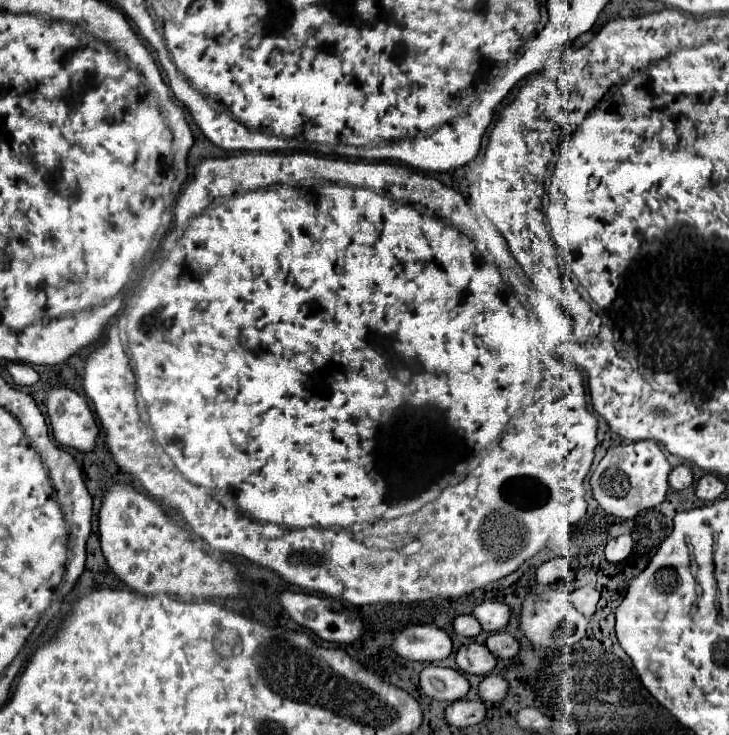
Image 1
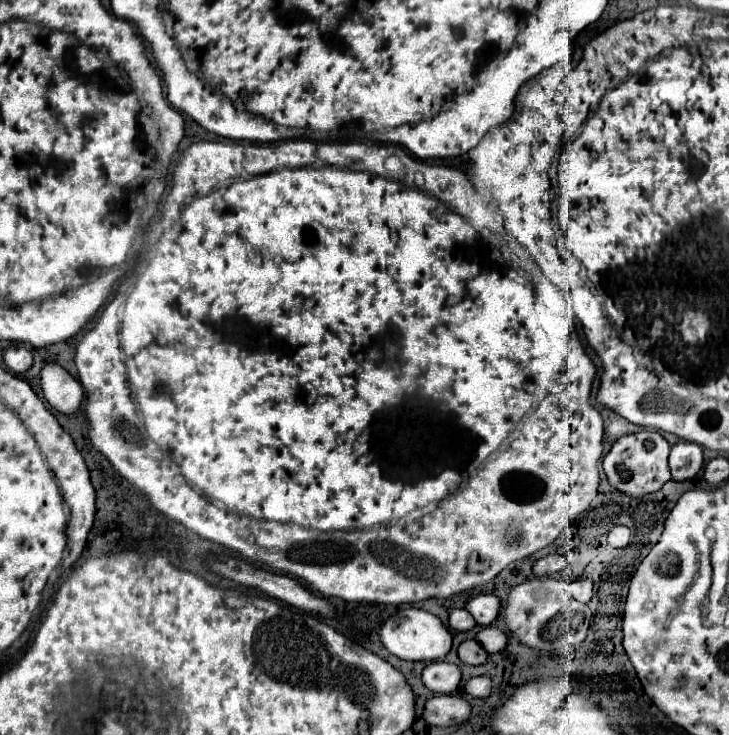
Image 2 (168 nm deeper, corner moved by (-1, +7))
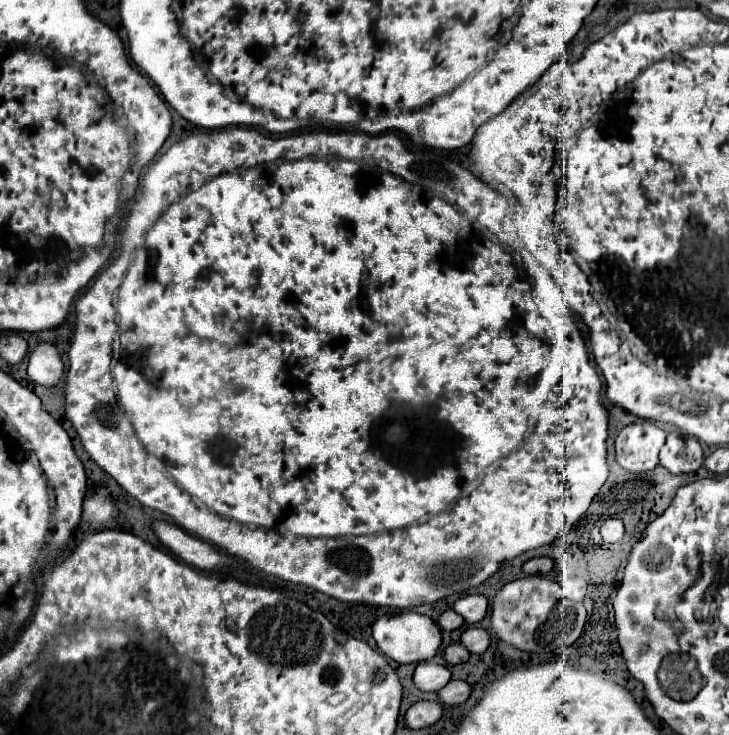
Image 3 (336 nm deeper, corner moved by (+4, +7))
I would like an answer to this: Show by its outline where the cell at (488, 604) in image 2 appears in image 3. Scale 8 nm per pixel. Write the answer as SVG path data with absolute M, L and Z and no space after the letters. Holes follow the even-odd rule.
M465 595L455 601L453 609L465 619L465 623L475 625L487 613L487 599L483 595Z

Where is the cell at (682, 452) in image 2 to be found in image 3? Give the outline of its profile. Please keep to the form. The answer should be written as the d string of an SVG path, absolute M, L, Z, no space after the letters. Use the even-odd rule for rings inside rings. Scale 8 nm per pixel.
M671 431L659 453L659 461L671 473L695 473L703 465L703 449L697 439Z

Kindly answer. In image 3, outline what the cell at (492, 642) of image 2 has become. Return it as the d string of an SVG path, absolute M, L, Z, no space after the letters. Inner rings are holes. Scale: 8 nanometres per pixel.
M467 627L461 637L459 637L459 643L463 643L469 653L485 653L485 649L489 647L491 639L489 639L489 633L481 627Z

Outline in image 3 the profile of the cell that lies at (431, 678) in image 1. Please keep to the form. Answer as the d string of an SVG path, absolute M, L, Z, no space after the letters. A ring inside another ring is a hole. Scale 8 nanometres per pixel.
M433 661L419 663L413 673L413 683L421 691L439 691L451 681L451 673L447 667L437 665Z

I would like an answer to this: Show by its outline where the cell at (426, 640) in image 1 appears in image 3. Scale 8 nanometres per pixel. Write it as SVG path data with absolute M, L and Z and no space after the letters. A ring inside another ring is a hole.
M405 611L405 613L393 613L383 615L373 623L373 639L377 641L377 647L383 655L397 663L421 663L435 657L439 645L441 645L441 631L437 623L421 613Z

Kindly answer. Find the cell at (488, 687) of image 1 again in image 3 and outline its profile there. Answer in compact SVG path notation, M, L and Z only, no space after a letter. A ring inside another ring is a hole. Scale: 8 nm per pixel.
M451 679L443 689L437 691L439 701L443 705L461 705L467 701L469 693L471 693L471 687L465 681L455 681L455 679Z

